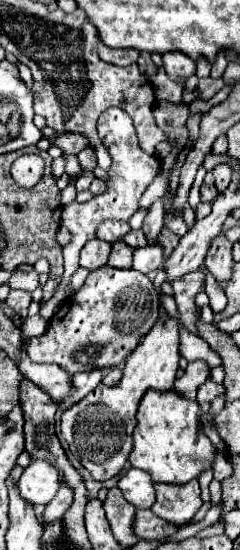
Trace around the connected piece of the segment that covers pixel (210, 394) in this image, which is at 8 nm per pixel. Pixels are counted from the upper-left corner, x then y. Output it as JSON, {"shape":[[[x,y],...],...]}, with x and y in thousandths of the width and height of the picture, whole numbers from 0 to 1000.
{"shape":[[[867,685],[867,693],[825,704],[817,729],[825,729],[825,733],[883,733],[883,729],[892,729],[900,722],[917,722],[925,715],[933,715],[933,696],[900,696],[883,685]]]}

